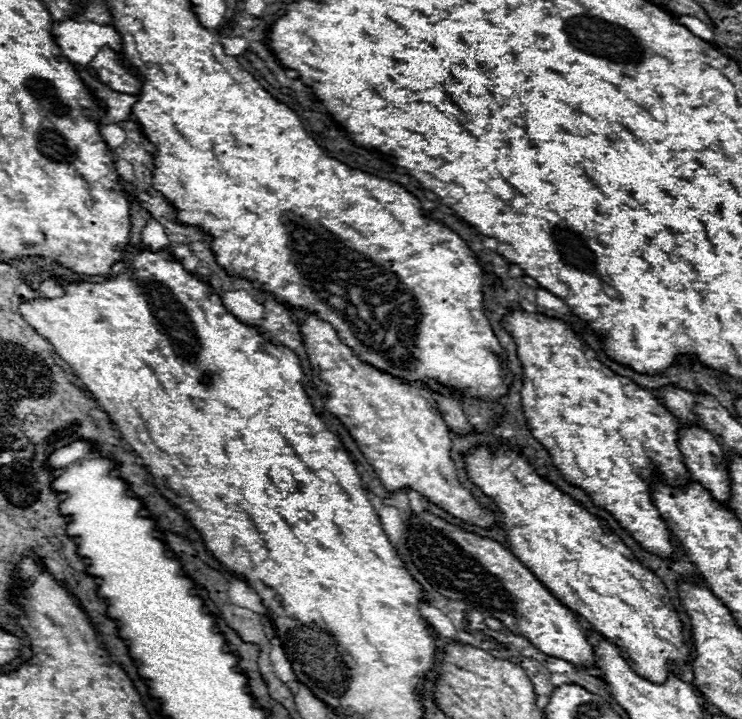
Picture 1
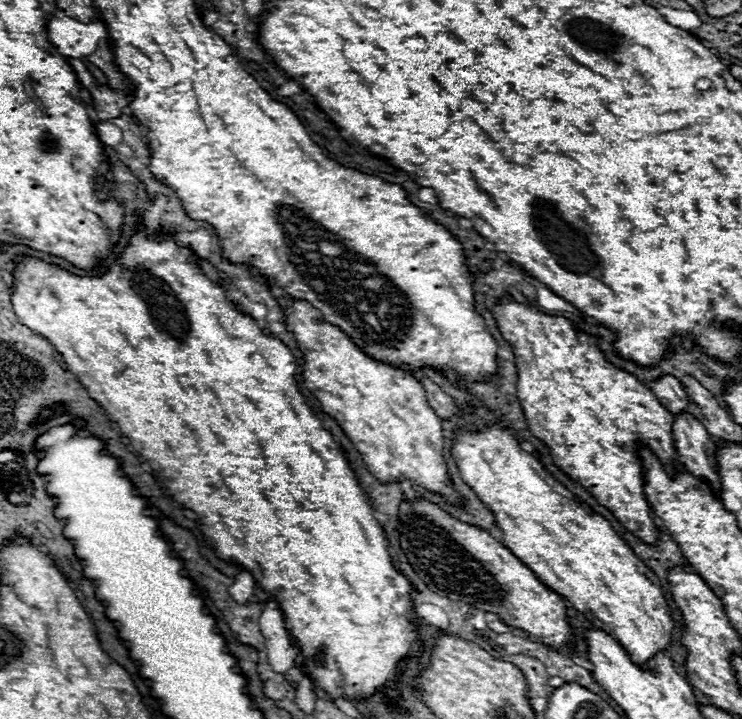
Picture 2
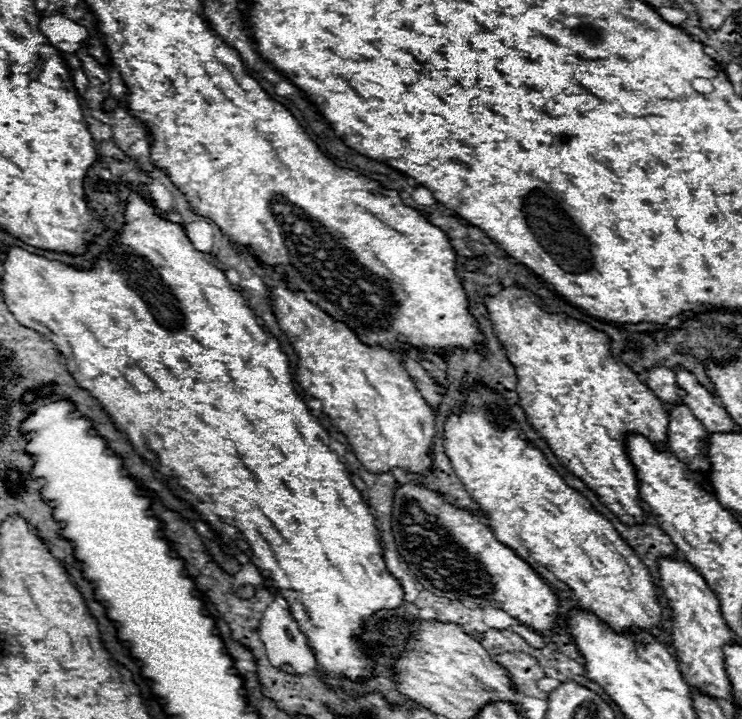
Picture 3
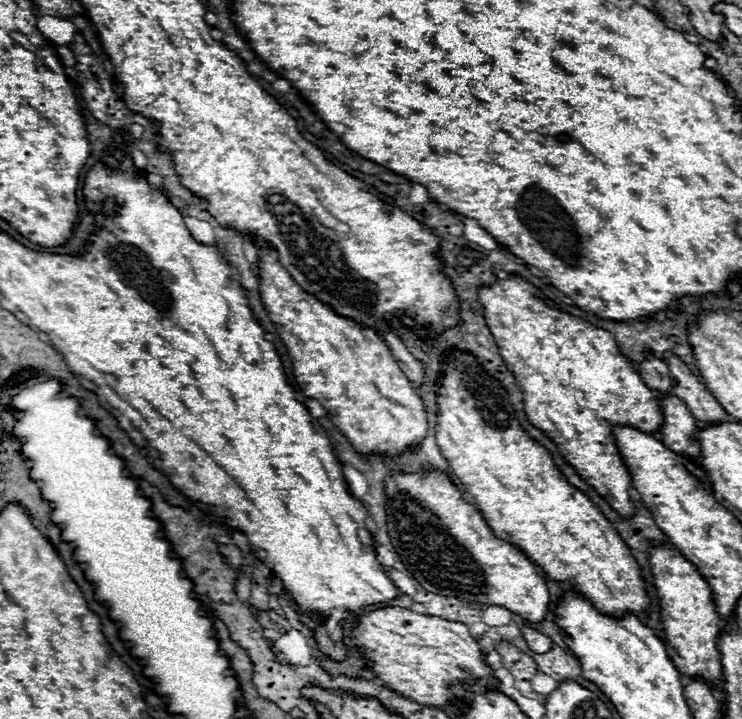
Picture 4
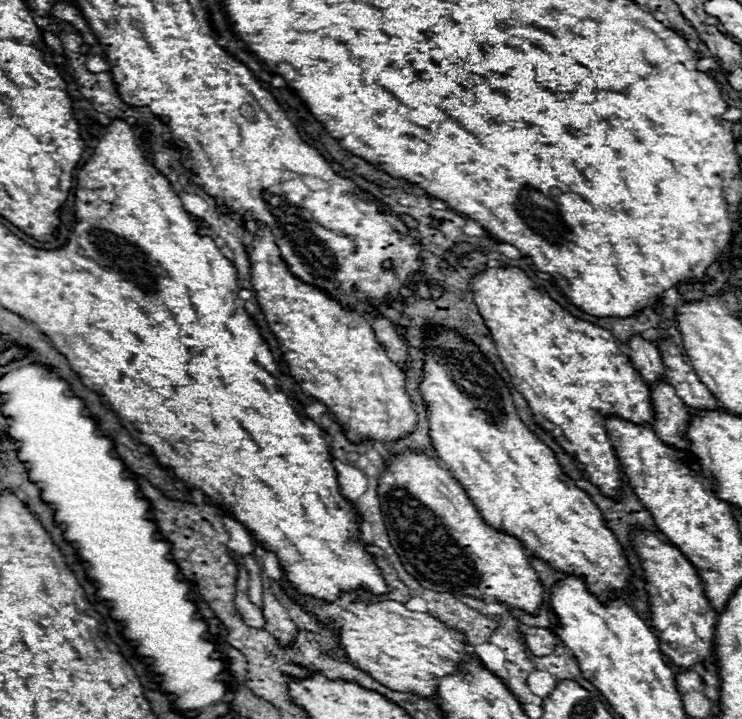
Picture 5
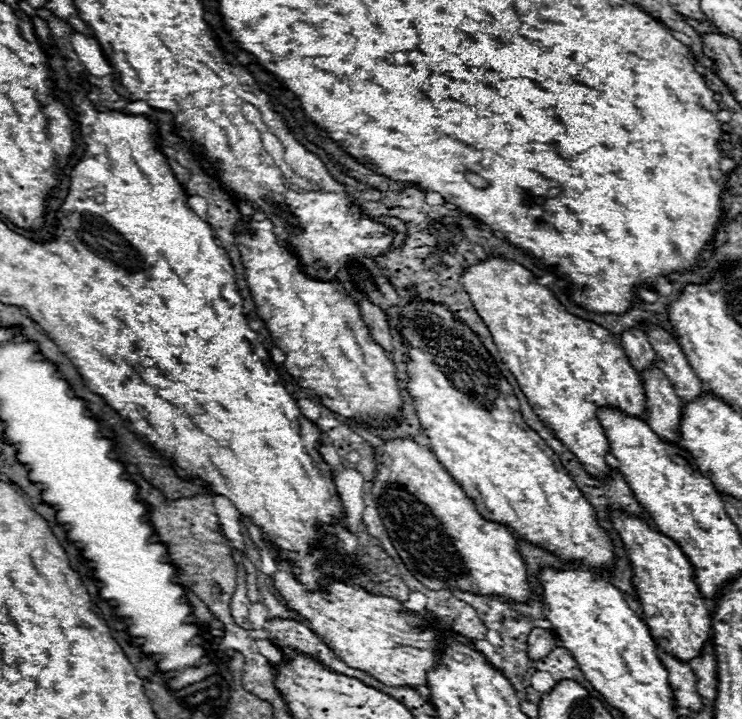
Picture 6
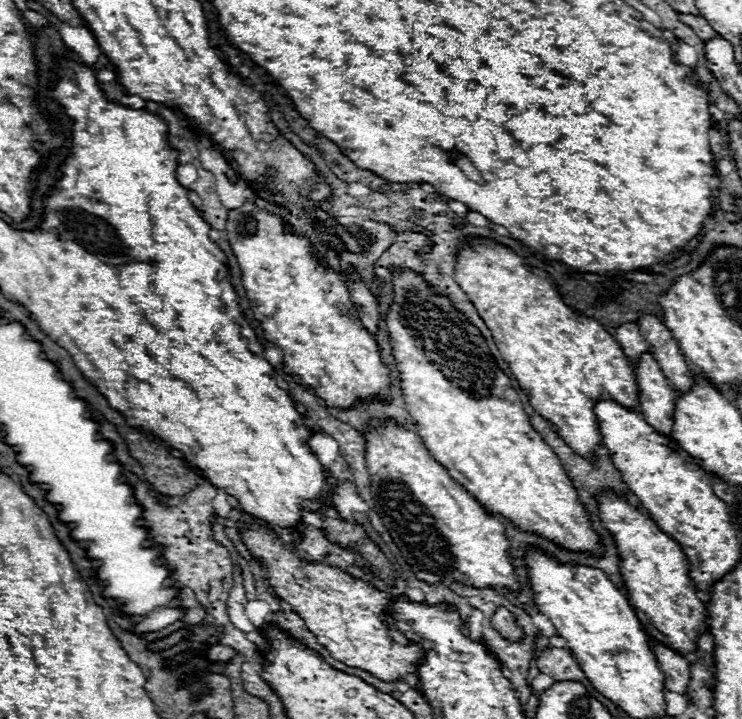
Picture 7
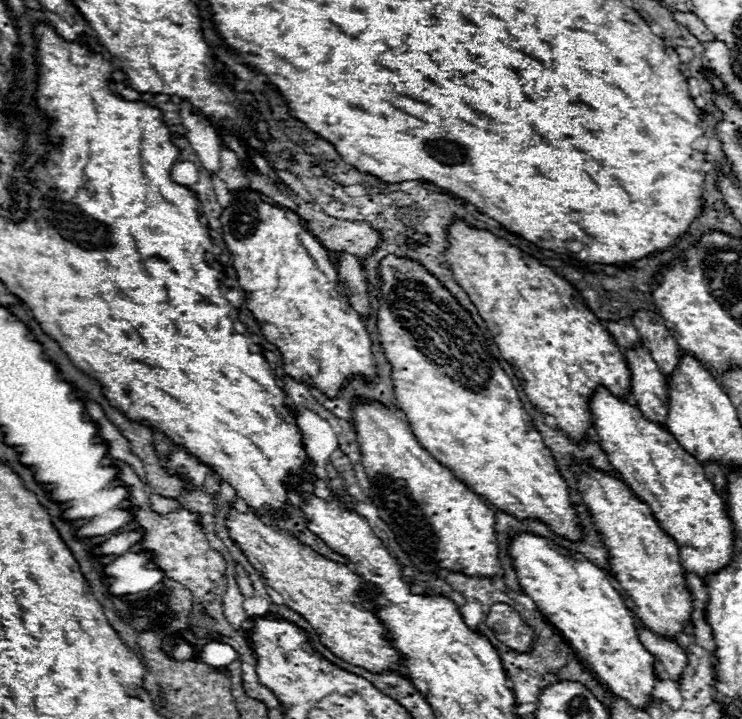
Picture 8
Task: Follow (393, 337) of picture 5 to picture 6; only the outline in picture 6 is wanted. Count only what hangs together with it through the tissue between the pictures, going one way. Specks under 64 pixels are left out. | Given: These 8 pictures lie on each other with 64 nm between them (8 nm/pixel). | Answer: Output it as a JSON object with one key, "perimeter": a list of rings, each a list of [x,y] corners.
{"perimeter":[[[364,294],[362,300],[358,302],[358,308],[360,308],[360,314],[362,314],[362,320],[366,322],[366,326],[370,328],[370,334],[372,338],[386,350],[390,352],[392,350],[392,336],[390,336],[390,324],[388,324],[388,318],[386,314]]]}

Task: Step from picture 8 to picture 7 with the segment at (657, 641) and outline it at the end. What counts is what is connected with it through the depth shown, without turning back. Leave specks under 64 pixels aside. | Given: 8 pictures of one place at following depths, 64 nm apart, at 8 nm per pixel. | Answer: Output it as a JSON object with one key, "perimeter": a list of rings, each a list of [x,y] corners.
{"perimeter":[[[650,638],[650,648],[658,654],[658,664],[662,666],[662,670],[666,670],[666,686],[674,692],[684,694],[690,680],[688,660],[682,654],[678,654],[674,648],[664,646],[652,638]]]}

